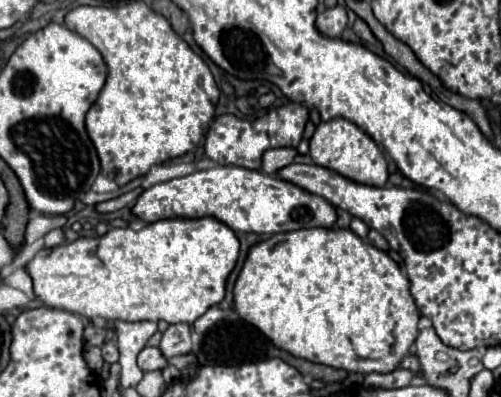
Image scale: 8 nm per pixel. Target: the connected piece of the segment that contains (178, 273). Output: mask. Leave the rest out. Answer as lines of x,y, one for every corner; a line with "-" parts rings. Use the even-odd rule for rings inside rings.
164,218
146,224
134,232
130,228
112,228
100,238
80,238
50,250
40,250
30,262
28,272
34,280
36,296
50,308
68,310
86,318
102,316
106,320
166,320
168,324
194,324
208,308
218,306
226,296
226,280
240,256
240,240
224,222
202,218

